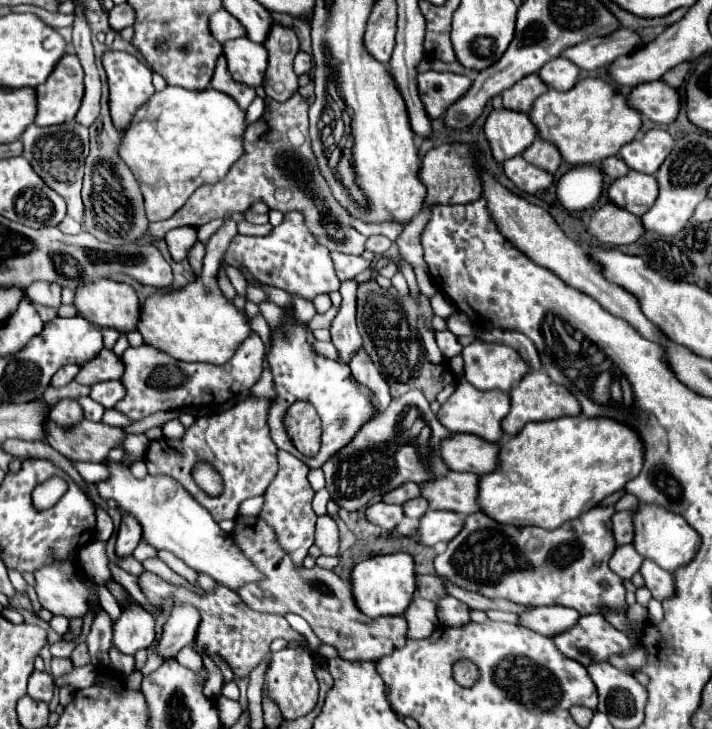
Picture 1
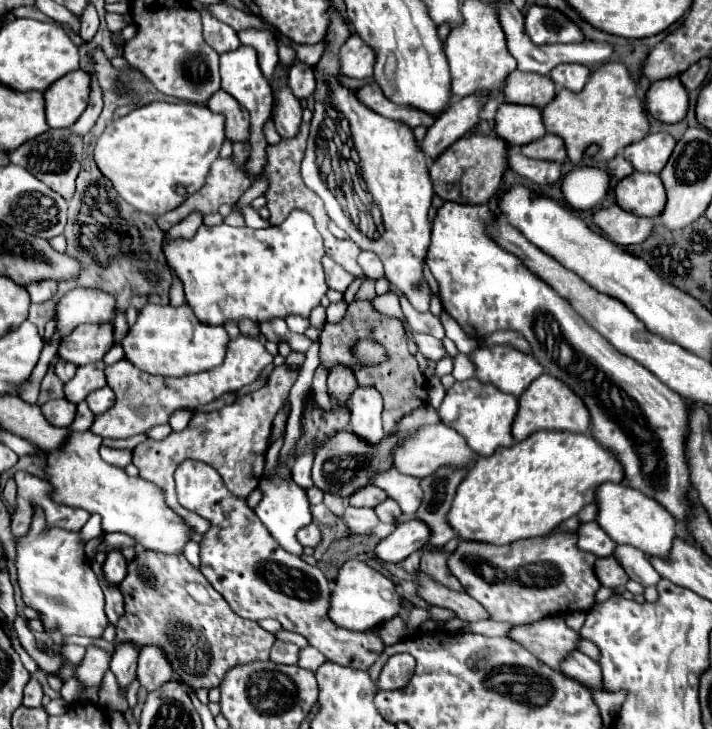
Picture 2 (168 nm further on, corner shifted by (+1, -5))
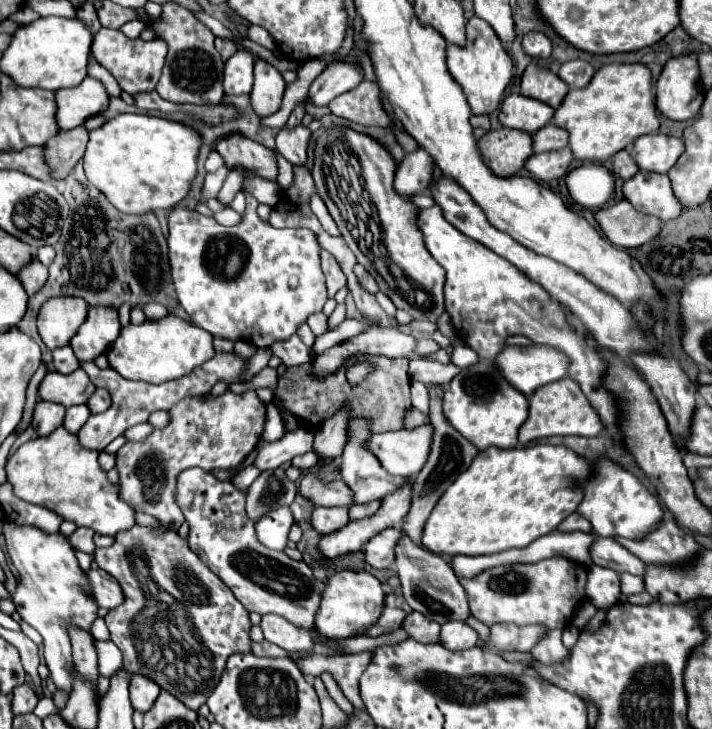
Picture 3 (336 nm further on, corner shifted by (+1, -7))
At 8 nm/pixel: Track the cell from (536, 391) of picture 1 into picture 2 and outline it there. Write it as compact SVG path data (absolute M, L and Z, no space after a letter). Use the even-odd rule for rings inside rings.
M542 374L540 378L536 378L518 398L518 414L512 424L512 434L514 434L514 440L524 440L532 432L538 432L542 428L544 430L554 428L554 430L566 430L566 432L588 432L590 428L590 414L584 402L568 386L564 386L564 382L548 374Z

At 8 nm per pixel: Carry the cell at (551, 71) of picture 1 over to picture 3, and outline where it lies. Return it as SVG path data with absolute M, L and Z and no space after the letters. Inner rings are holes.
M570 60L564 62L558 70L558 76L570 86L570 88L584 88L592 76L594 76L594 68L592 64L584 62L584 60Z

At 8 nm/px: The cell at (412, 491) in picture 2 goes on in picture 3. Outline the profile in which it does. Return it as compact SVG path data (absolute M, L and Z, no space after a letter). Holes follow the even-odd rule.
M352 420L350 438L348 438L348 444L344 448L344 456L340 458L340 476L348 484L348 488L352 490L354 504L366 504L366 502L372 502L372 500L382 500L382 496L386 496L388 492L396 490L400 484L406 482L406 478L392 476L392 474L384 472L380 462L362 446L362 442L368 440L368 436L370 436L368 424L360 424L360 420Z

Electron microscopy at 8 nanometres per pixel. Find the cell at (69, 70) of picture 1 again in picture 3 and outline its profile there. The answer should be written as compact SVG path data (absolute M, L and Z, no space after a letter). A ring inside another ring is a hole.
M86 78L76 88L66 88L56 92L58 102L58 126L62 130L72 130L82 126L88 118L102 114L108 108L108 92L104 84L96 78Z

